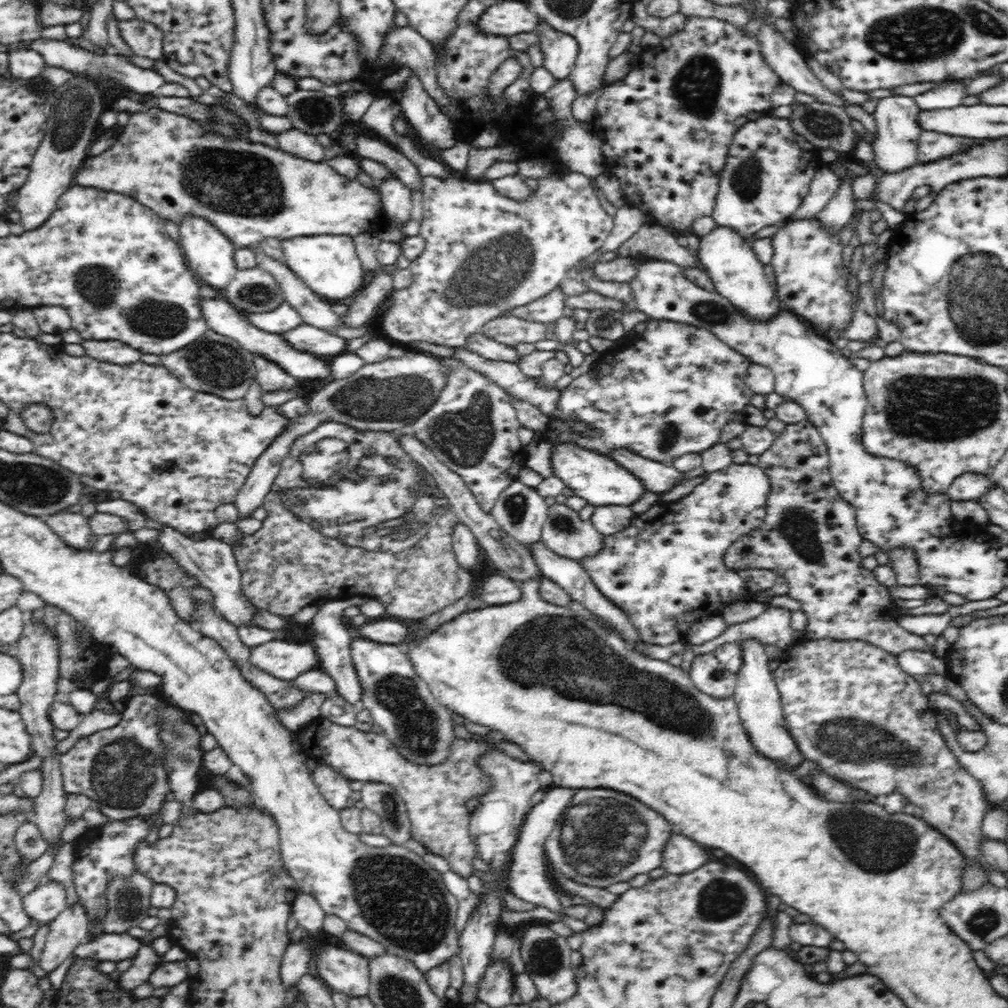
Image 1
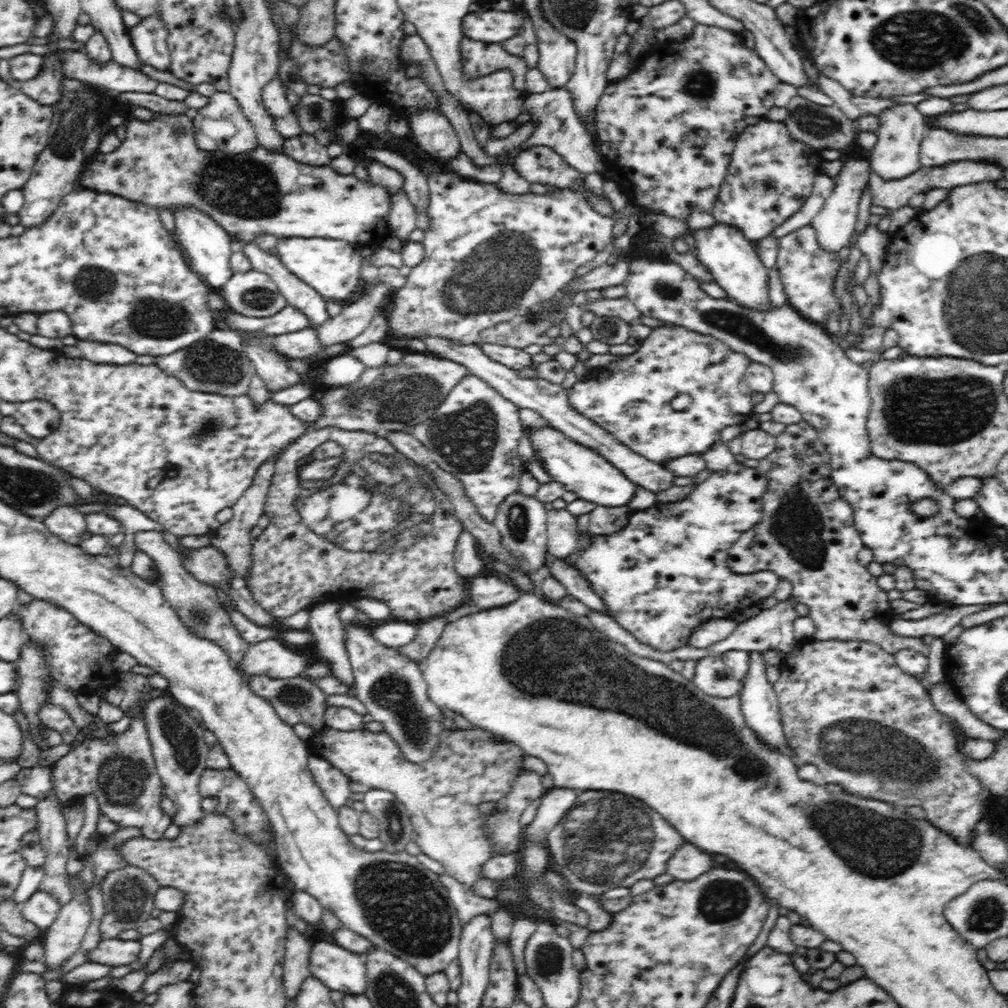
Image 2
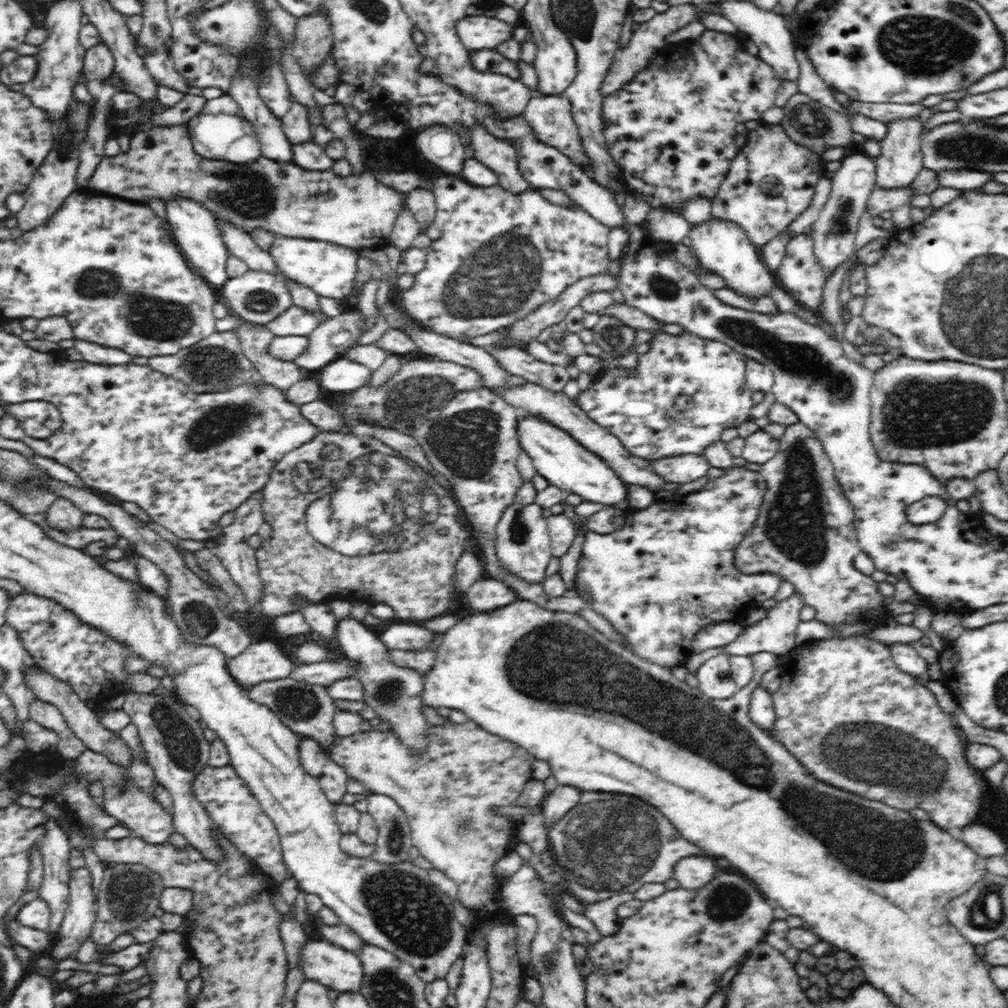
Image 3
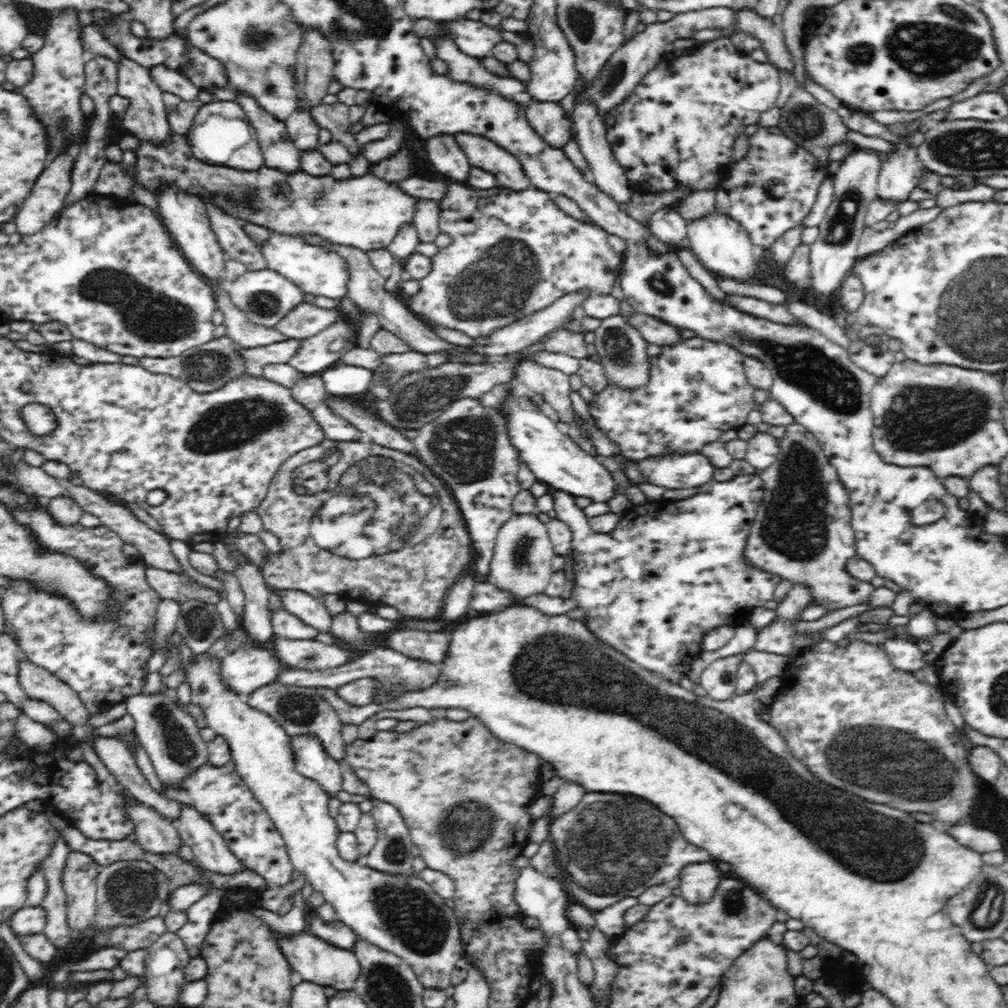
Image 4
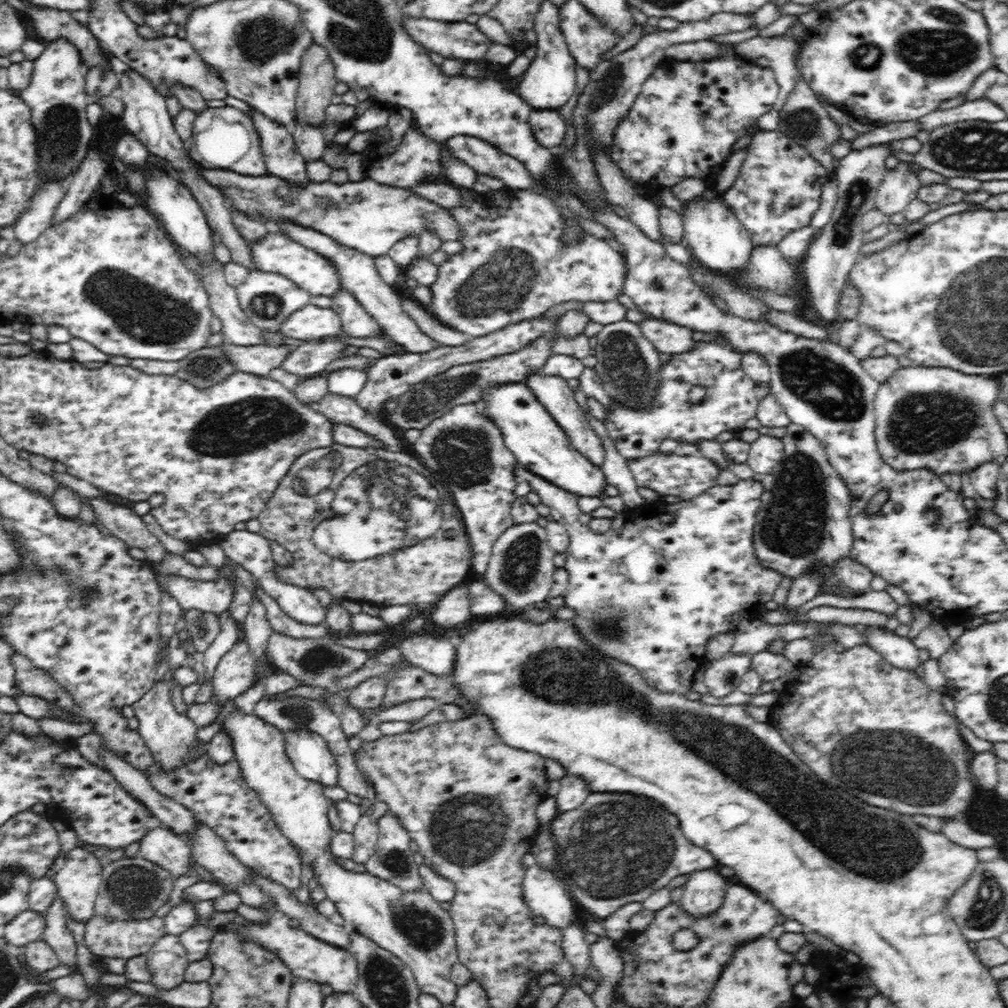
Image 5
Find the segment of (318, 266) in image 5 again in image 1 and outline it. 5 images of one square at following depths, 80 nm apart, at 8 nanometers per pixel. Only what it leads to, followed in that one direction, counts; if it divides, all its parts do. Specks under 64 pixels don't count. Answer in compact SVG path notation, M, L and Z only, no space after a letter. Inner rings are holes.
M302 236L281 240L280 249L287 267L325 300L345 302L361 291L364 271L350 236Z

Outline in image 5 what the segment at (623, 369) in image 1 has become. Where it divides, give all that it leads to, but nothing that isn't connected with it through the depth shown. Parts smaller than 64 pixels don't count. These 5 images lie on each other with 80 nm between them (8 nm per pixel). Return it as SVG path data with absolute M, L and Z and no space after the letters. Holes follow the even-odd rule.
M694 342L694 348L690 352L684 352L684 354L672 354L671 359L667 363L660 364L660 370L658 370L658 379L660 379L660 388L656 390L656 396L654 396L654 402L650 408L628 408L627 406L622 406L619 402L615 402L613 398L610 398L613 403L613 409L607 414L608 417L605 419L604 425L606 425L606 431L608 431L608 436L614 441L614 446L618 449L618 452L627 459L636 460L641 459L645 456L650 456L660 452L660 444L668 438L672 440L678 440L678 442L692 442L699 444L700 441L714 440L718 434L722 432L728 432L735 430L740 430L743 428L744 423L750 418L754 418L757 406L759 403L758 397L756 397L755 388L758 386L744 371L741 365L741 352L736 351L728 346L720 346L719 344L714 344L713 342ZM692 386L704 386L706 388L705 397L699 403L692 403L690 401L690 388Z

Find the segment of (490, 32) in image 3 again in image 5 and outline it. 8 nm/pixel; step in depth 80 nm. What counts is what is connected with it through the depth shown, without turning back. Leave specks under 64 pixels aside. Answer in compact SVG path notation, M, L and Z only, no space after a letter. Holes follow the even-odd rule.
M404 18L404 29L414 43L445 59L480 60L492 41L468 22L442 23L431 19Z

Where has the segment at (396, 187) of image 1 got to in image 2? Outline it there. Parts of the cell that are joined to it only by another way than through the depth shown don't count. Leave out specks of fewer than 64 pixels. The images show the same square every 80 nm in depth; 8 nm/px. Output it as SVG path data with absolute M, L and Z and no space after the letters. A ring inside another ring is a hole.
M402 188L396 190L394 194L390 194L388 218L390 233L406 243L409 240L410 233L417 228L416 210Z

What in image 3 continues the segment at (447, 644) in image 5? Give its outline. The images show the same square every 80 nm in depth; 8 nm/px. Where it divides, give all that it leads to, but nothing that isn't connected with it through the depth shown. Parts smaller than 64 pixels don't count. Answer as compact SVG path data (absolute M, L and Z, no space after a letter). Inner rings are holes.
M392 624L386 629L382 628L379 637L390 650L422 650L432 642L434 635L425 627Z

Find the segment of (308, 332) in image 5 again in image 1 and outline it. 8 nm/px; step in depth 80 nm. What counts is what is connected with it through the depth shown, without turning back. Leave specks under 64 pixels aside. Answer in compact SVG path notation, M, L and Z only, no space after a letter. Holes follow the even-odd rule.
M287 302L280 304L278 308L274 308L270 312L247 313L246 315L250 324L272 334L284 334L303 323L303 318L298 311Z

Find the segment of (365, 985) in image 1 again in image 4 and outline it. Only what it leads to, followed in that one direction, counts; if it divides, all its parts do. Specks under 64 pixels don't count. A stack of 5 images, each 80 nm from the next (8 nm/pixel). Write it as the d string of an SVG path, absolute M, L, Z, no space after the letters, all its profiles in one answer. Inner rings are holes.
M306 932L293 934L291 937L278 936L277 945L284 953L291 970L300 973L304 981L332 987L337 991L350 991L356 986L362 969L352 950L338 948Z

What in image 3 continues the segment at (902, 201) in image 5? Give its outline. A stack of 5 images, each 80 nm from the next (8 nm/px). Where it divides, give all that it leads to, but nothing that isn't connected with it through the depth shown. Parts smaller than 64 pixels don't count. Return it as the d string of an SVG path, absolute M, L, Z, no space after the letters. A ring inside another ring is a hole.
M919 117L898 119L886 124L887 136L879 142L882 154L874 158L874 164L876 165L875 184L877 186L884 190L892 190L892 188L906 188L906 186L910 186L914 182L918 172L923 169L923 157L921 154L921 132L923 128Z

